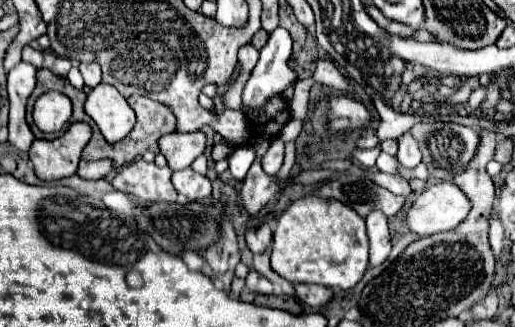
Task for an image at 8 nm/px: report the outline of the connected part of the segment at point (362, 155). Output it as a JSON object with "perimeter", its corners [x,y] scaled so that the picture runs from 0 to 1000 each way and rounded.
{"perimeter":[[[732,443],[728,456],[693,456],[689,468],[685,468],[685,480],[705,505],[705,511],[724,511],[728,505],[728,468],[736,468],[740,462],[740,443]]]}

